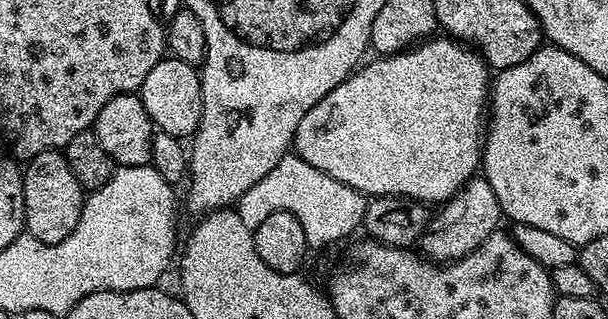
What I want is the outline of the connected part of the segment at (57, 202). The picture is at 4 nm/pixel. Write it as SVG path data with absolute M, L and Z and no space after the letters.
M47 150L27 159L24 176L24 230L43 244L58 244L74 231L83 210L85 191L81 190L70 164L66 164L60 150Z

